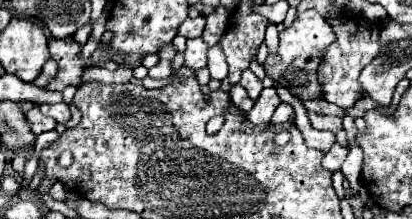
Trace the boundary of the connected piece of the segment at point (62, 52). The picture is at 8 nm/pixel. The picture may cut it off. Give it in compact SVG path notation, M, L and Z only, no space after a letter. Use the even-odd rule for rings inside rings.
M51 39L49 41L49 53L51 59L57 63L57 77L49 83L47 89L51 91L63 91L67 85L79 87L81 75L93 67L95 63L81 59L81 45L73 39Z

